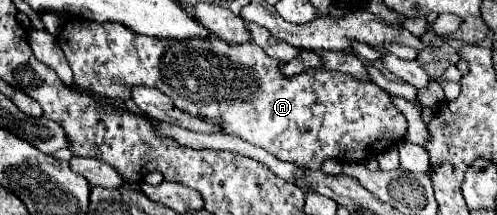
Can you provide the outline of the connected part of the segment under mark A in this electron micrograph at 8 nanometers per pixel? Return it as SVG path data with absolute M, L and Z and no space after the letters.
M84 19L68 21L58 33L58 41L74 71L74 83L80 89L106 97L108 101L122 103L131 98L130 91L134 85L158 87L180 111L210 121L226 135L240 137L266 149L276 159L294 163L302 169L316 171L326 159L336 159L340 163L372 159L406 135L406 117L392 105L388 93L376 83L362 83L338 71L314 71L286 77L280 71L284 61L270 59L252 41L228 43L218 37L184 41L154 39L150 35L138 35L120 23L92 23Z

